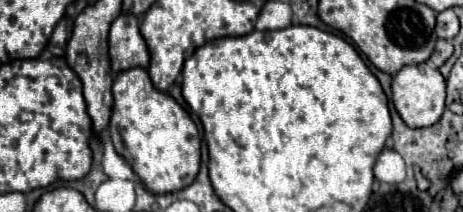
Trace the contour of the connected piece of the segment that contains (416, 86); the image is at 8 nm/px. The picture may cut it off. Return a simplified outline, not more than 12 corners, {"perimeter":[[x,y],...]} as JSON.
{"perimeter":[[433,65],[393,77],[393,105],[407,127],[429,127],[445,107]]}

